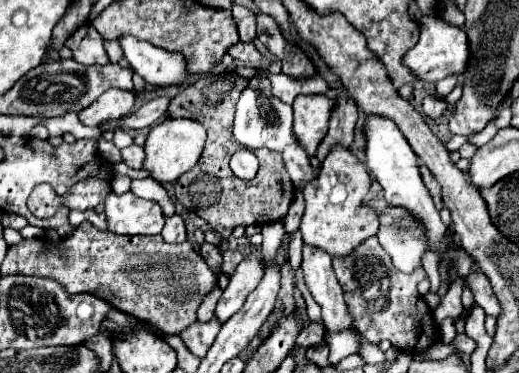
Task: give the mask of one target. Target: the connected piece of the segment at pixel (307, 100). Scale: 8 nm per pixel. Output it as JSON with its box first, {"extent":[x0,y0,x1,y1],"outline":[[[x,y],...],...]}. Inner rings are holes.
{"extent":[292,95,334,171],"outline":[[[298,95],[292,103],[294,107],[294,135],[300,145],[306,149],[315,171],[319,171],[321,163],[316,158],[316,149],[328,131],[330,109],[334,103],[326,95]]]}

